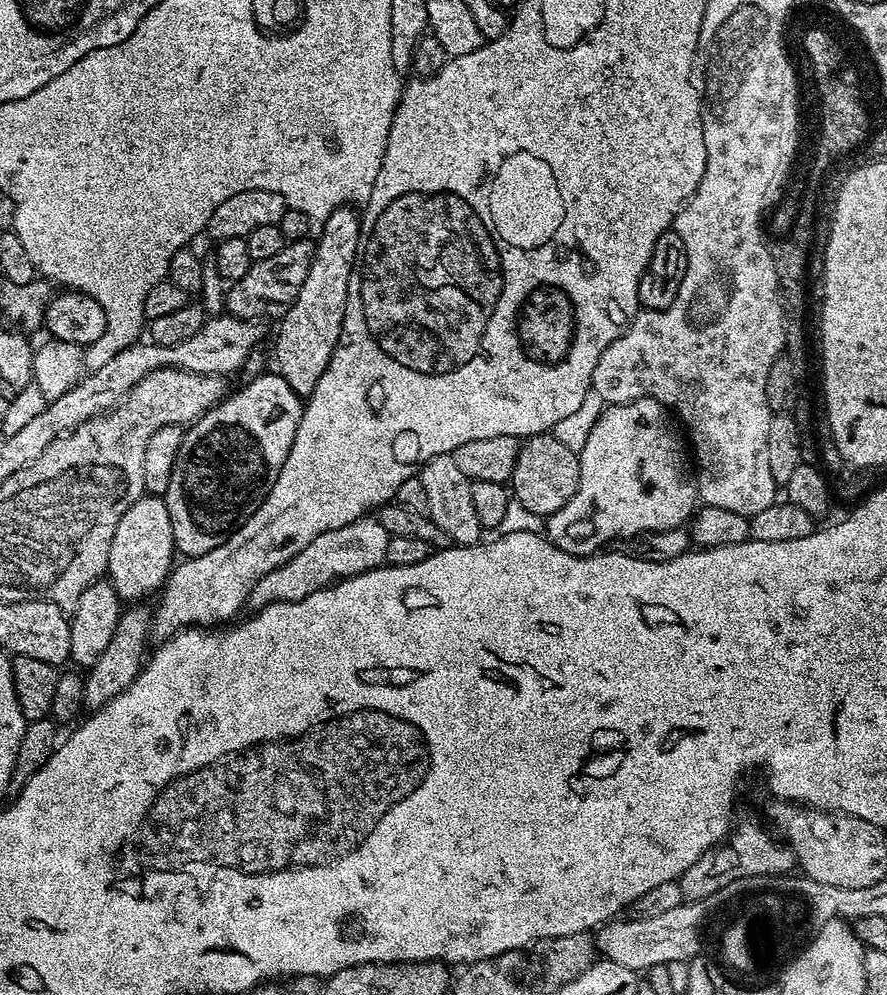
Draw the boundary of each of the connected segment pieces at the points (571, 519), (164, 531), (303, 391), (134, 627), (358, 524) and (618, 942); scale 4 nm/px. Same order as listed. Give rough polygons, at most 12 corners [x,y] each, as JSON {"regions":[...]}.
{"regions":[[[653,396],[605,407],[574,498],[566,554],[670,532],[697,511],[690,452]],[[145,494],[114,530],[106,576],[121,601],[174,567],[166,502]],[[361,213],[322,221],[275,371],[312,395],[342,334]],[[128,606],[84,676],[85,709],[103,710],[140,675],[154,619]],[[379,519],[328,530],[264,575],[258,612],[304,600],[384,564]],[[700,901],[609,921],[595,949],[633,972],[695,953]]]}

